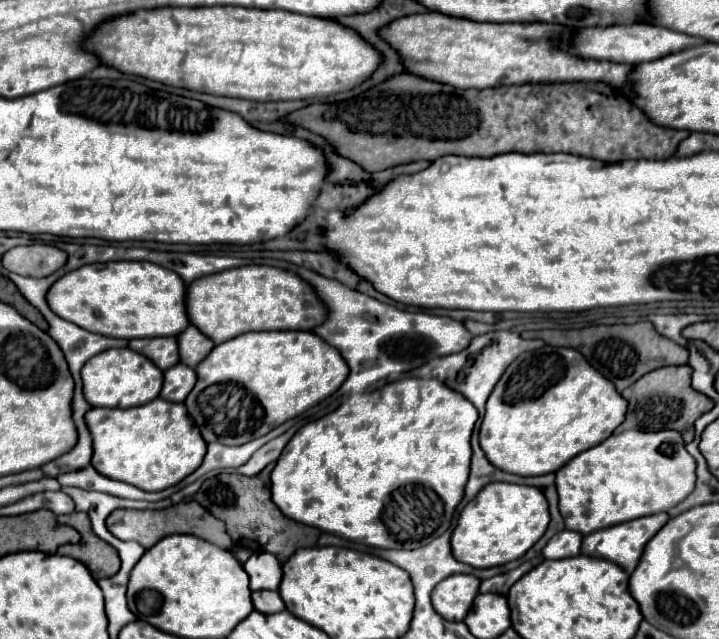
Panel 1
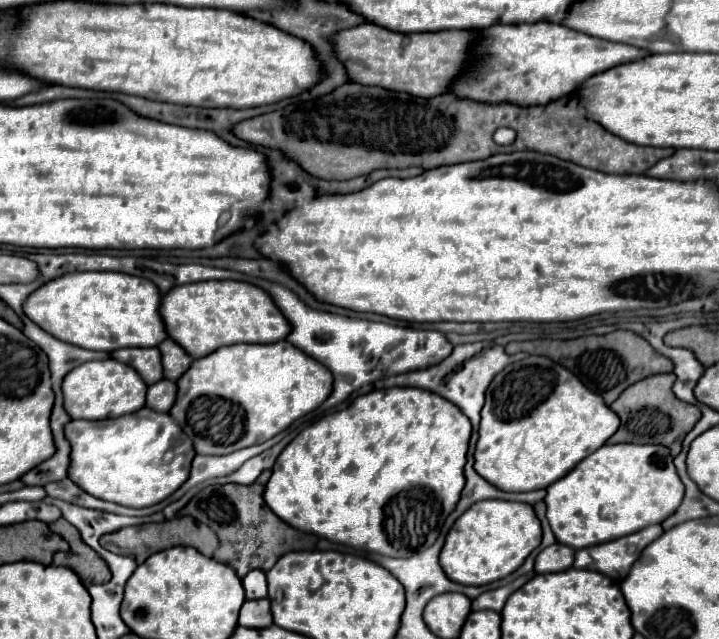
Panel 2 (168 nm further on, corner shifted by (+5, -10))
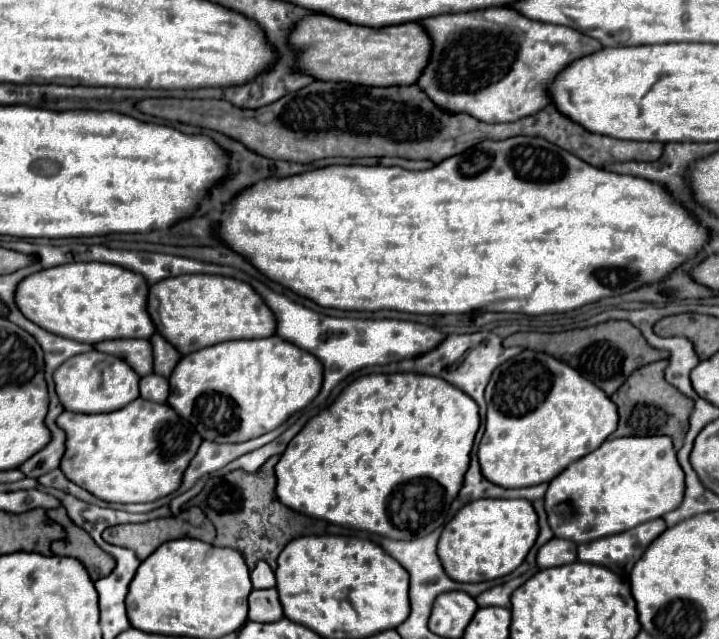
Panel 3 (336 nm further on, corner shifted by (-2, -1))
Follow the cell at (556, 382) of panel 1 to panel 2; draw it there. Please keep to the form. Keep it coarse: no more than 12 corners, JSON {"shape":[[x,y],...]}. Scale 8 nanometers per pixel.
{"shape":[[527,356],[485,394],[475,470],[551,486],[619,416],[571,370]]}

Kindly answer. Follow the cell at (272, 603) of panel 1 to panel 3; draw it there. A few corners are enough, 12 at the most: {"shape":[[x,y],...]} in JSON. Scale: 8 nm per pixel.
{"shape":[[252,591],[248,595],[248,619],[260,623],[284,617],[278,591]]}

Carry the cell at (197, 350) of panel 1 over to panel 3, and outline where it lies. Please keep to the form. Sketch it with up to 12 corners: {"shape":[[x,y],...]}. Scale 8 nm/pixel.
{"shape":[[158,333],[152,341],[154,373],[170,377],[178,353]]}

